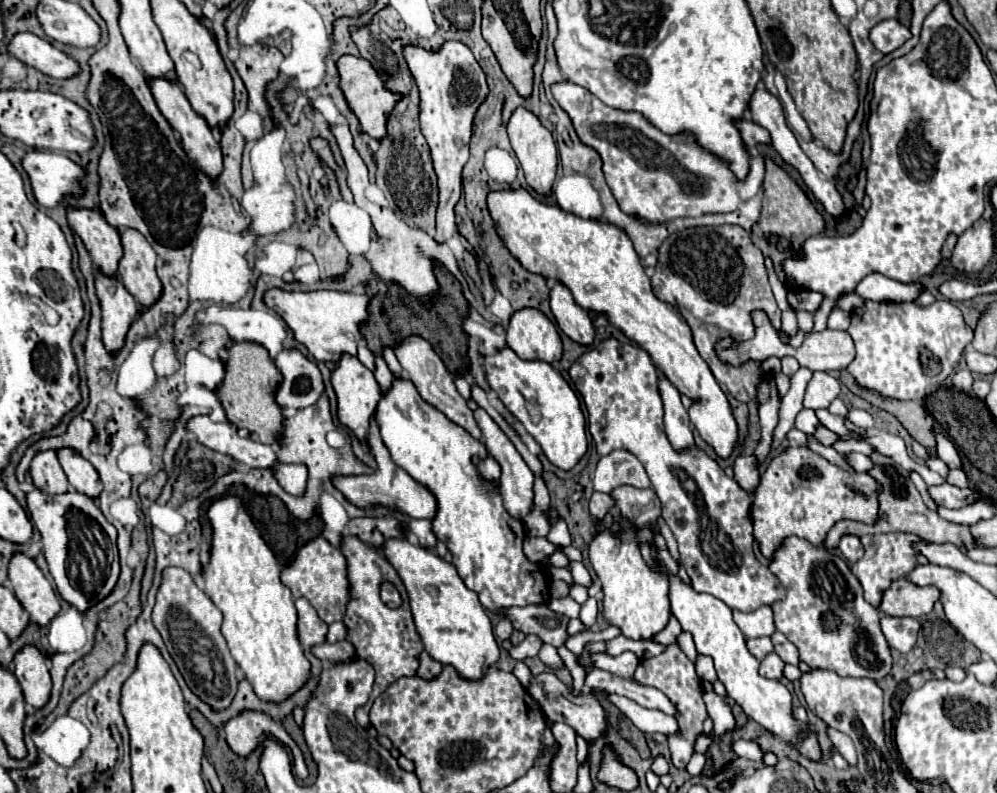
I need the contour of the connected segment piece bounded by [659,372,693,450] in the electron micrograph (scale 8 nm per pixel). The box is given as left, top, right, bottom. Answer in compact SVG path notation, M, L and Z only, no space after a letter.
M659 372L659 396L663 400L663 410L665 410L665 432L673 448L681 450L681 448L693 446L691 422L689 422L687 410L679 400L679 390L661 372Z

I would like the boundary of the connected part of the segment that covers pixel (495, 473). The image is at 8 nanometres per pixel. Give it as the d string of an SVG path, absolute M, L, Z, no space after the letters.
M487 456L481 460L474 457L473 463L478 466L480 476L485 482L499 482L499 464L495 462L495 458Z

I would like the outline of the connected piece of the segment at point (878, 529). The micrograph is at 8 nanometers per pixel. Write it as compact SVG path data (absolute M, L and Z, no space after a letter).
M873 452L871 456L871 462L875 464L867 474L871 474L871 478L875 478L875 482L879 484L879 490L877 490L877 498L879 502L887 502L887 518L881 518L877 524L863 524L863 522L853 522L853 520L841 520L837 522L829 534L827 534L827 540L825 540L825 546L827 548L835 548L839 538L843 534L855 534L855 536L863 536L863 534L881 534L881 532L909 532L909 534L915 534L919 538L923 538L925 542L935 542L935 544L955 544L957 548L965 546L967 550L969 548L979 548L979 544L975 542L975 538L971 536L969 532L969 526L963 526L963 524L953 524L953 522L947 522L943 520L935 510L929 510L917 488L913 486L913 482L909 480L909 472L905 468L901 468L899 464L895 464L891 458L879 454L879 452Z

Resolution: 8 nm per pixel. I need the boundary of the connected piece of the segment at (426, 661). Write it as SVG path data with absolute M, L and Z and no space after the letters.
M421 652L421 656L419 656L419 668L417 668L417 674L421 676L421 678L433 678L433 676L437 676L439 672L441 672L441 668L443 668L443 664L441 662L437 662L437 660L433 660L427 652Z

